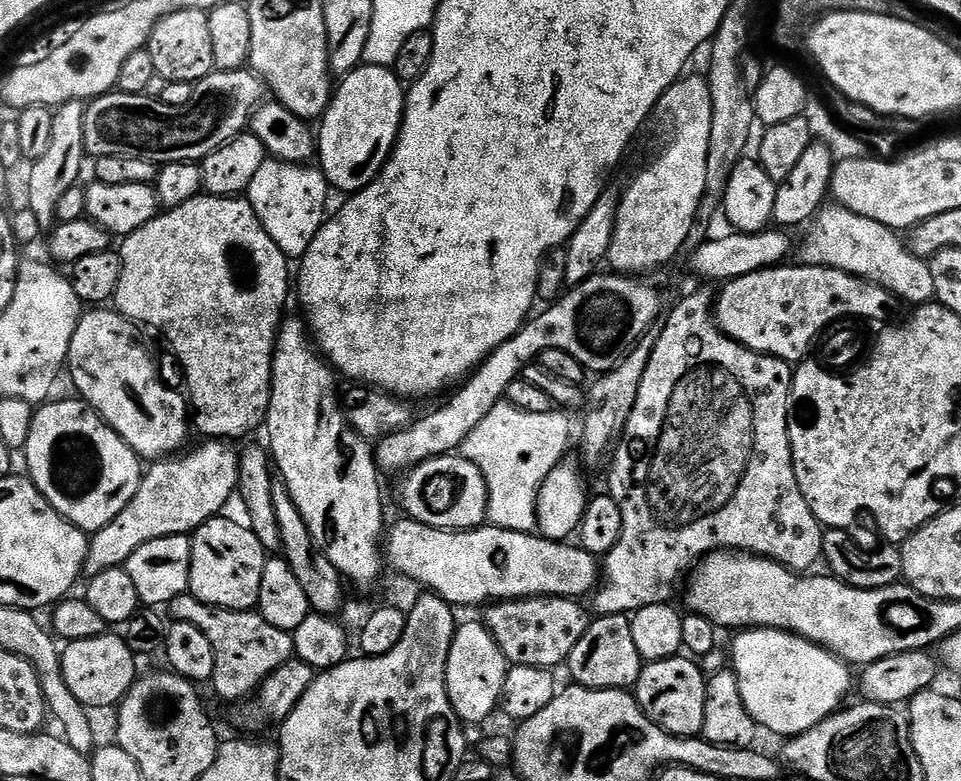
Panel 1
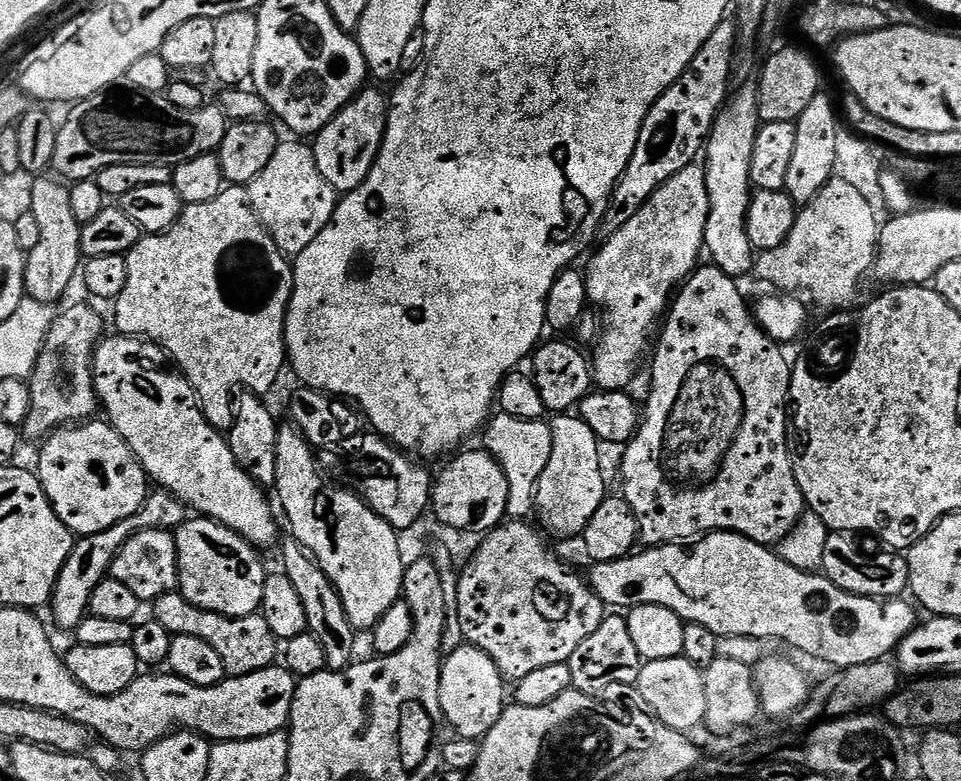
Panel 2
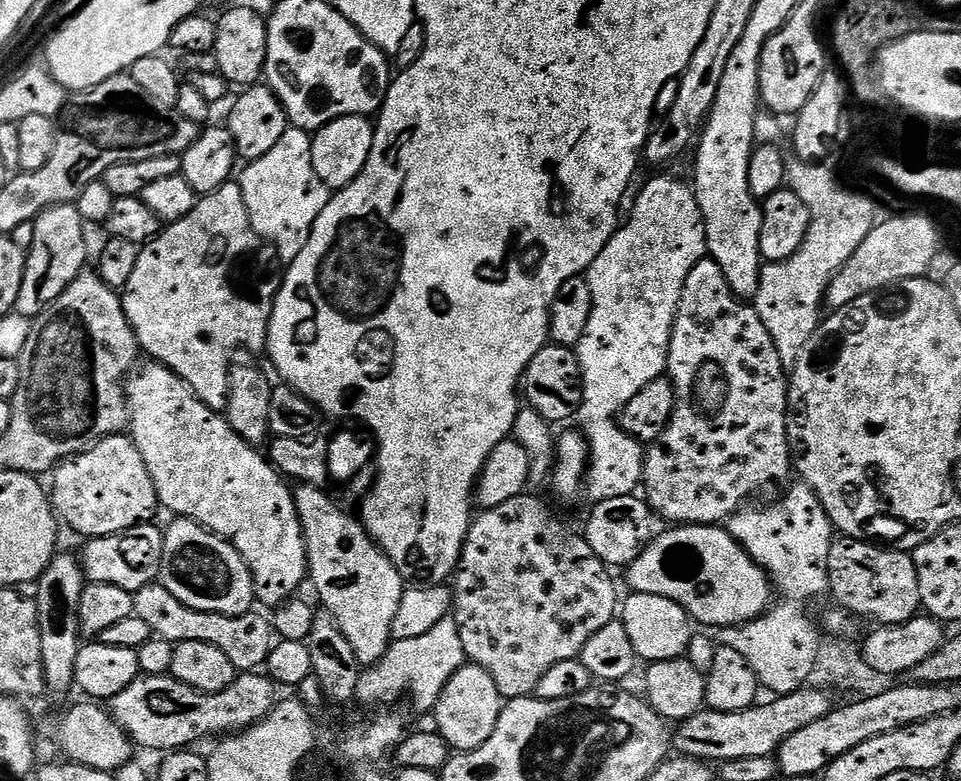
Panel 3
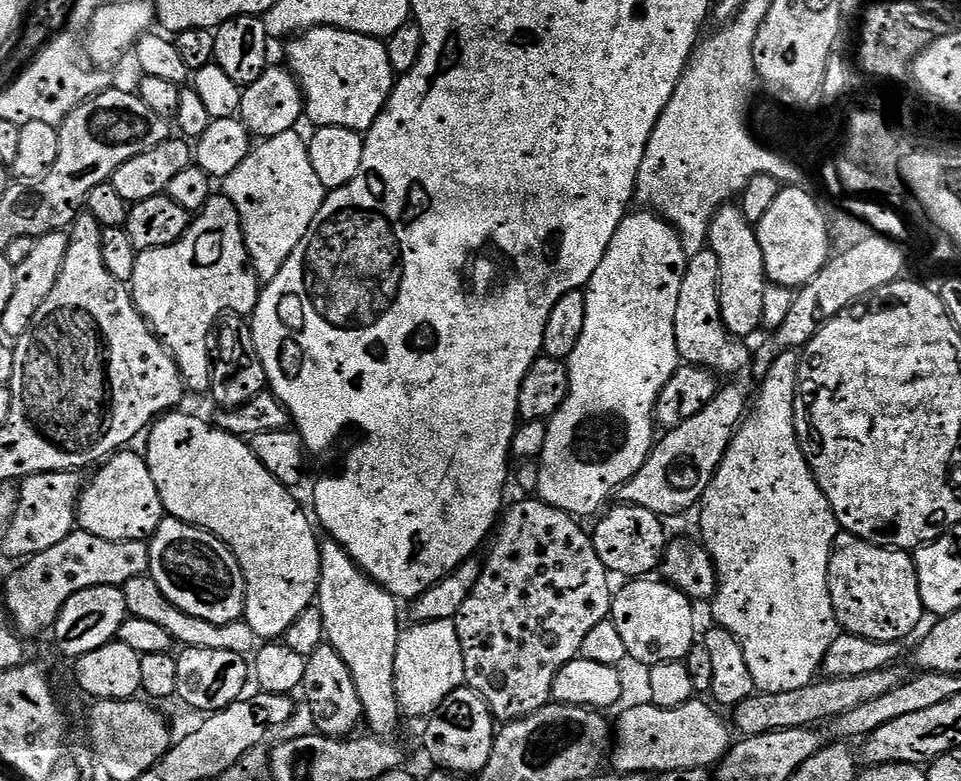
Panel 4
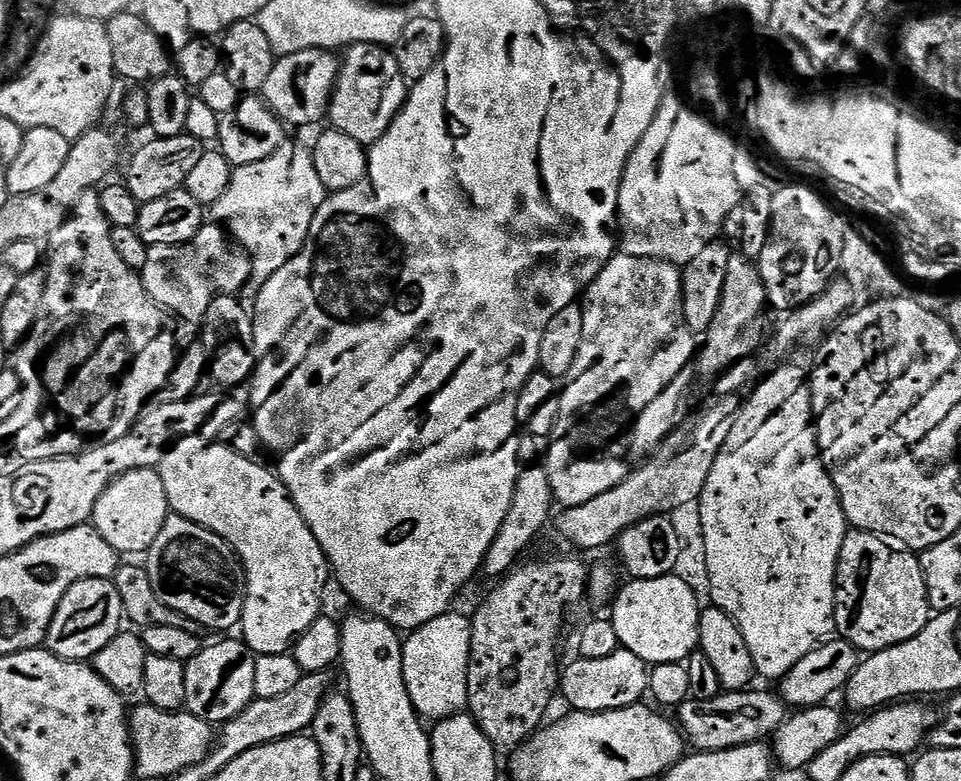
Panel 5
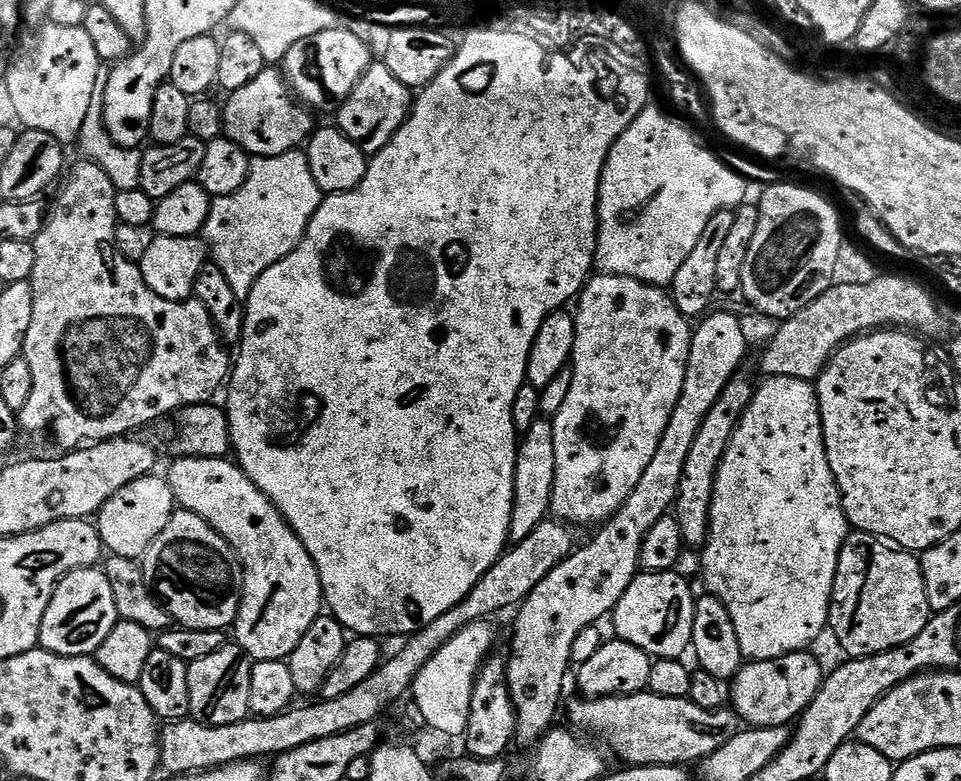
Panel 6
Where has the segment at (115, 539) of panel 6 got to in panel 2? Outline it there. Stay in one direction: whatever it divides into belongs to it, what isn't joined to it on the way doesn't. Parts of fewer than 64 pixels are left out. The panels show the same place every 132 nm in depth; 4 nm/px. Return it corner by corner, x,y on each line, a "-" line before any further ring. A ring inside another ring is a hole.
103,419
57,428
43,441
42,447
38,467
40,484
58,518
77,537
110,530
110,526
130,518
148,501
148,473
128,443

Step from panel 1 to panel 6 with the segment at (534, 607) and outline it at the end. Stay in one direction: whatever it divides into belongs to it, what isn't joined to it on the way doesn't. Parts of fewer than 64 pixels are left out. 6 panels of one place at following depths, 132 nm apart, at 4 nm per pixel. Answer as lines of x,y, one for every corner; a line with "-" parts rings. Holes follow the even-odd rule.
489,655
479,674
476,675
474,694
470,700
470,722
466,726
462,743
465,744
467,755
475,756
478,760
499,760
505,754
508,747
513,747
516,738
516,707
512,701
512,695
508,689
508,666
503,655

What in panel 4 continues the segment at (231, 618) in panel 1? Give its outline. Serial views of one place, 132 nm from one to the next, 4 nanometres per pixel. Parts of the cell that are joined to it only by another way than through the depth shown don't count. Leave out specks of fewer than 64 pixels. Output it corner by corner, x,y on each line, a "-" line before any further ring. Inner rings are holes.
145,574
138,578
130,578
130,582
126,582
122,587
129,617
146,618
146,622
155,622
172,635
172,639
177,645
184,648
230,650
234,654
248,658
259,649
262,643
260,636
254,634
254,630
250,630
250,626
243,618
229,624
215,624
206,622
206,618
194,618
190,614
186,614
186,610
174,606
174,602
170,602
166,598
166,594
162,594
162,590
158,590
158,582
154,582
151,575

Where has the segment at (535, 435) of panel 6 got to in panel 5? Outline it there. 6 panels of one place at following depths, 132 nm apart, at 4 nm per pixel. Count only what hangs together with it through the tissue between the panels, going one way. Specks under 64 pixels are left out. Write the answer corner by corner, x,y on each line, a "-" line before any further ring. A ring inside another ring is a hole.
521,467
520,477
514,490
514,498
510,502
510,510
506,510
506,522
502,522
502,526
498,529
498,535
494,538
494,542
490,542
490,550
484,559
483,575
503,578
513,568
517,567
522,560
520,555
539,538
540,531
547,524
549,527
550,521
554,516
552,508
554,509
554,497
552,495
547,467

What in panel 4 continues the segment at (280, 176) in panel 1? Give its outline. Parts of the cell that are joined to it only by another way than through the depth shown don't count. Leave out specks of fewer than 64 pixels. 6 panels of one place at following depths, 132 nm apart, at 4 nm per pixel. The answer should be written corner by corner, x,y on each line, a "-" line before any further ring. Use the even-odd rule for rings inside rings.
293,130
257,143
248,156
242,158
234,174
222,180
223,195
228,196
238,210
252,265
264,282
277,276
282,266
286,266
288,259
307,241
324,205
326,189
322,186
322,178
314,174
308,140
298,133

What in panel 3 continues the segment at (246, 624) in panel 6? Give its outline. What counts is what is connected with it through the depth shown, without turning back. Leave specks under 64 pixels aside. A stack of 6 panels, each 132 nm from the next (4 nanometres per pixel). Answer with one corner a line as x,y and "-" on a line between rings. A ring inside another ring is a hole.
148,362
145,368
137,367
127,381
126,391
130,409
130,439
142,454
146,470
150,470
157,501
176,512
172,514
177,517
192,520
233,544
250,570
256,600
264,603
265,609
275,610
288,603
299,593
296,591
306,584
310,573
308,547
298,518
296,497
293,489
287,488
289,485
285,477
272,467
259,447
247,444
223,415
206,407
188,389
188,384
166,365

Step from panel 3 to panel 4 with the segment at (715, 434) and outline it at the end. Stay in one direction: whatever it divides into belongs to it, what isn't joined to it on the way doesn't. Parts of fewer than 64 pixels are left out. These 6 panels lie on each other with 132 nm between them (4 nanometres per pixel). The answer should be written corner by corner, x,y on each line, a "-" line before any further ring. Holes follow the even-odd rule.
705,250
688,257
686,274
682,278
682,290
678,294
678,311
674,313
674,338
678,342
680,359
685,365
711,369
716,374
722,372
740,372
751,365
754,356
743,339
731,336
722,320
720,309
720,267
718,254

